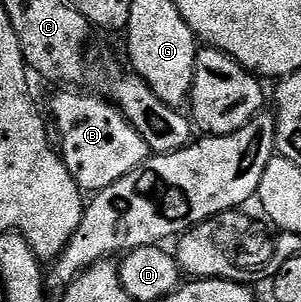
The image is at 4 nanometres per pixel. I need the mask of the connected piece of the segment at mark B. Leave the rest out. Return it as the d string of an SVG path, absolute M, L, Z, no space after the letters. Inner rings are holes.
M68 92L72 94L60 94L52 102L52 114L56 117L54 130L60 133L58 138L58 150L62 155L70 176L80 185L81 191L95 192L104 190L110 184L122 180L138 164L145 162L150 157L148 144L144 137L128 123L123 112L116 107L107 97L96 92Z

